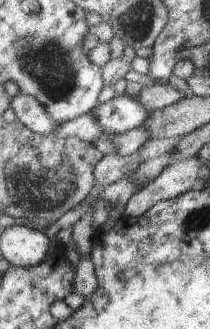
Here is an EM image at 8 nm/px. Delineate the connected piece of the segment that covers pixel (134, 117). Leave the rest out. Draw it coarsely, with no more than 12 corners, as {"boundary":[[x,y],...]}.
{"boundary":[[125,93],[94,109],[103,133],[142,127],[153,111]]}

